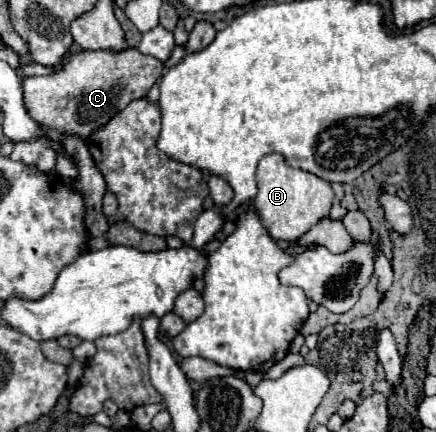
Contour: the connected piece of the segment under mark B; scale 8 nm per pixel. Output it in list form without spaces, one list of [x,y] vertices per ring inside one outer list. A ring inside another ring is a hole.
[[[269,154],[261,158],[257,166],[257,196],[253,198],[255,210],[263,220],[263,226],[275,240],[297,240],[315,222],[329,216],[333,202],[333,190],[329,182],[315,174],[291,168],[283,154]]]

